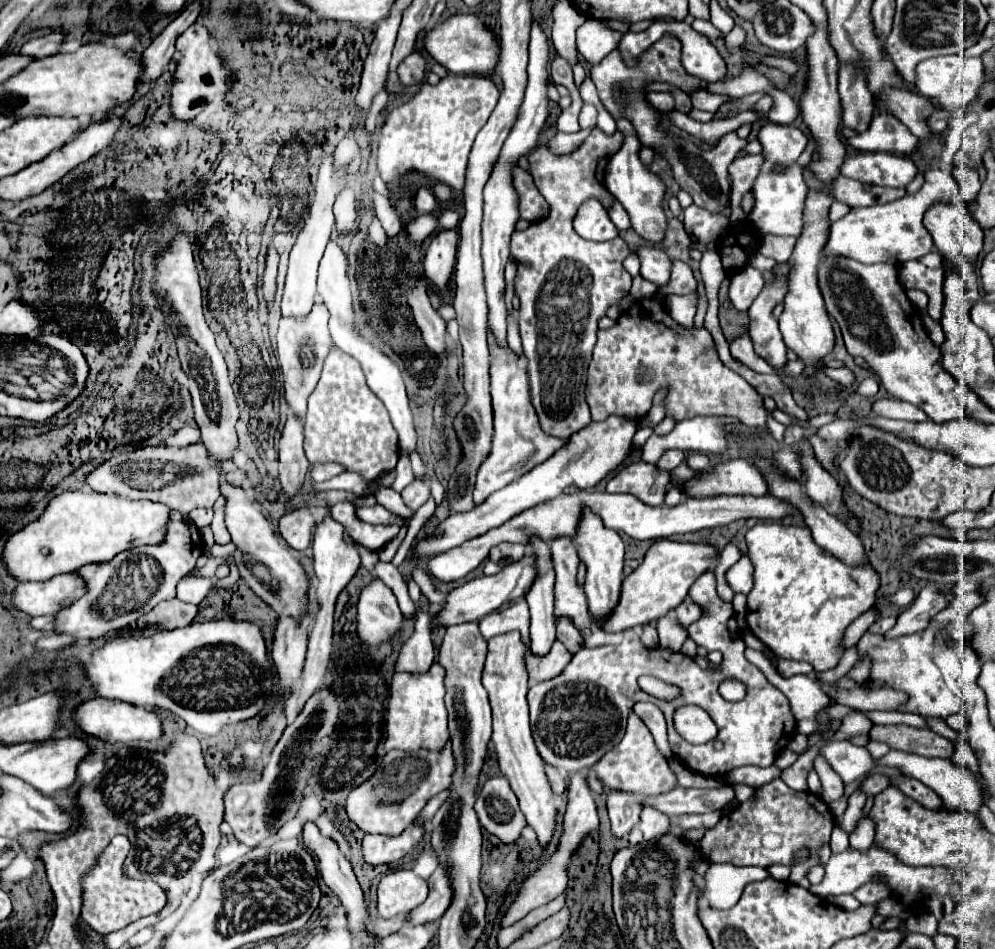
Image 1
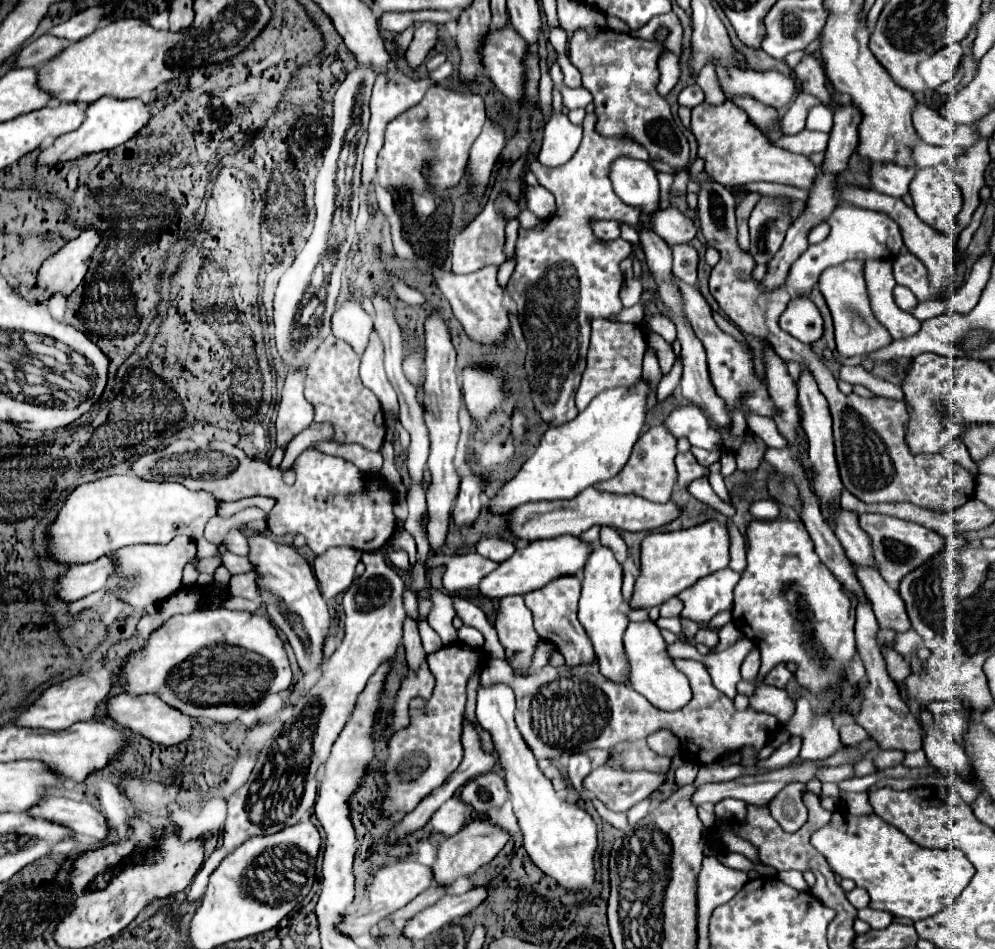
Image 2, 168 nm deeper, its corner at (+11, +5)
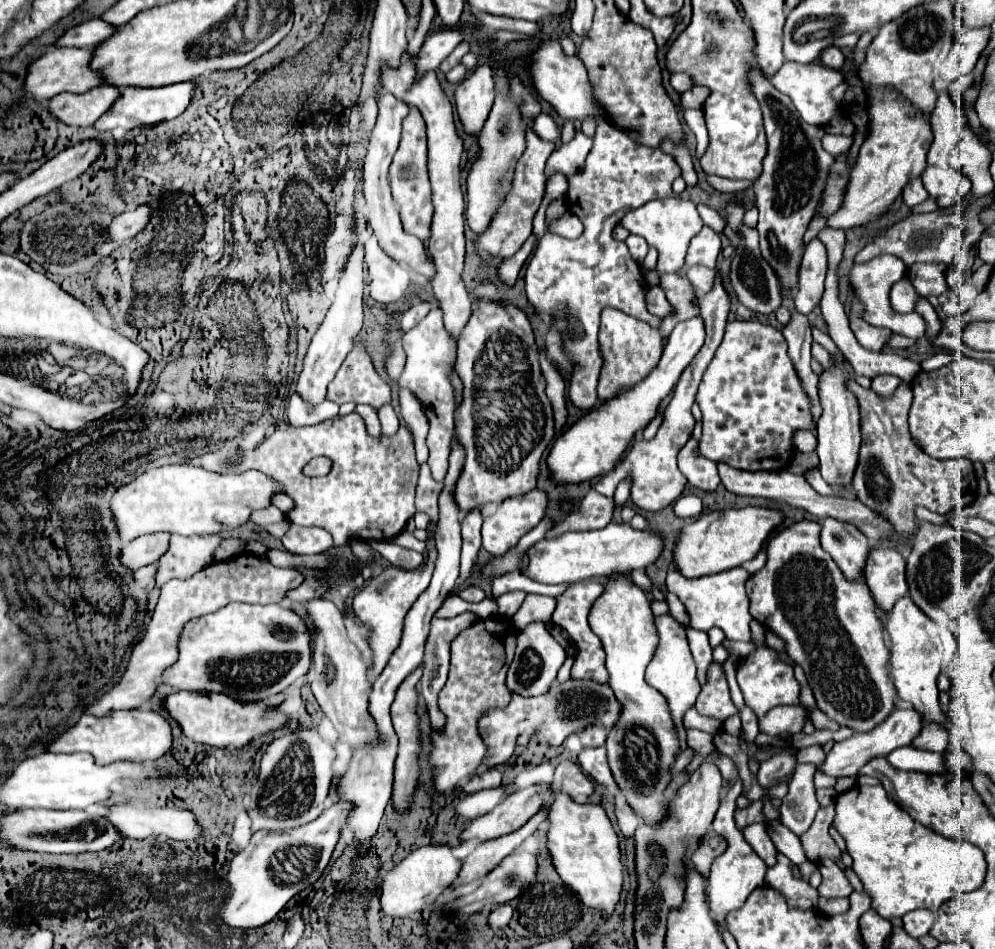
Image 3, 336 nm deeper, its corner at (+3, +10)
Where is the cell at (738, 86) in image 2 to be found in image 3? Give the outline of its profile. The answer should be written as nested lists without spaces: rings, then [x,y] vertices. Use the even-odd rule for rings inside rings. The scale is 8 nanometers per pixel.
[[[792,61],[784,63],[782,69],[770,79],[772,85],[782,91],[784,95],[788,95],[794,103],[794,107],[798,109],[798,113],[802,115],[802,119],[810,125],[826,125],[836,113],[844,111],[842,101],[836,101],[830,93],[834,87],[838,87],[844,81],[844,75],[836,69],[830,69],[822,63],[810,63],[810,65],[796,65]]]

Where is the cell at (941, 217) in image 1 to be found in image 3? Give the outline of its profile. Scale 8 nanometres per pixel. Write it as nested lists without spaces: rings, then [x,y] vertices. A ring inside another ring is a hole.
[[[926,167],[922,183],[940,207],[952,207],[970,193],[970,179],[952,167]]]

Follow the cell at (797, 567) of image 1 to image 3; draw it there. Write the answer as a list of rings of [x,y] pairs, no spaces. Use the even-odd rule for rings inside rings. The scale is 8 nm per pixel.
[[[800,521],[788,529],[782,529],[770,539],[766,555],[766,567],[754,573],[746,583],[750,615],[786,641],[786,653],[804,669],[820,711],[836,723],[854,729],[854,733],[872,731],[872,727],[882,723],[892,713],[896,687],[888,677],[890,647],[884,637],[884,623],[876,611],[868,585],[848,581],[842,575],[834,559],[820,545],[820,525],[816,521]]]

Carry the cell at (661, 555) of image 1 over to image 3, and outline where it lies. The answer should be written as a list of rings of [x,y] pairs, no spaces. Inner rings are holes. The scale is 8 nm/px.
[[[768,507],[714,511],[684,527],[674,551],[674,567],[686,577],[702,577],[740,567],[756,557],[768,535],[784,521],[784,513]]]

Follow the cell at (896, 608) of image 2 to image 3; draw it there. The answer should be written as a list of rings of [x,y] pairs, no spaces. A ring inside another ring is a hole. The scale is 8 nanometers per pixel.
[[[906,595],[894,605],[892,613],[888,615],[886,627],[892,641],[890,675],[898,689],[900,699],[912,703],[924,715],[926,723],[930,721],[944,723],[942,709],[938,703],[938,687],[936,687],[936,677],[940,673],[940,661],[942,661],[942,643],[940,643],[940,633],[936,623],[928,619],[928,615],[924,615]]]

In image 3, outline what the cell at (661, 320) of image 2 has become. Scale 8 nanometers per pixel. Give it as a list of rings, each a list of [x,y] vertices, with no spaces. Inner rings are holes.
[[[700,315],[688,321],[680,321],[668,337],[668,345],[664,347],[660,363],[652,369],[652,373],[646,379],[642,379],[630,391],[610,399],[600,409],[584,415],[578,423],[568,427],[554,441],[552,451],[548,455],[548,467],[552,471],[552,477],[558,483],[582,483],[586,479],[612,471],[614,463],[622,457],[628,443],[636,437],[640,429],[644,429],[644,425],[652,421],[660,401],[672,391],[672,385],[680,379],[684,367],[688,367],[688,363],[700,351],[704,337],[706,337],[706,331]],[[688,327],[690,331],[686,331]]]

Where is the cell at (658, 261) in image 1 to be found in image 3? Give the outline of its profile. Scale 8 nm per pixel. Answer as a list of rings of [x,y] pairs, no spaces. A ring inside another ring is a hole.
[[[732,321],[726,325],[726,335],[702,377],[696,401],[700,403],[704,419],[700,453],[734,469],[752,473],[786,469],[794,455],[794,433],[800,429],[814,431],[814,419],[810,413],[812,403],[808,403],[800,377],[796,375],[796,369],[792,369],[792,359],[788,357],[788,345],[782,331],[758,321]]]

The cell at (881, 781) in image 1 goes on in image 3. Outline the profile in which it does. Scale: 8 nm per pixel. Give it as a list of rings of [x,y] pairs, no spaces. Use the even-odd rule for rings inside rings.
[[[924,727],[920,735],[912,741],[916,749],[926,749],[926,751],[946,751],[948,743],[950,743],[948,727]]]

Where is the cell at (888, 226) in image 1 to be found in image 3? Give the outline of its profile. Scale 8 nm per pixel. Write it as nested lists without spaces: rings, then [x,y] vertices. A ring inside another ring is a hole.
[[[814,237],[804,251],[802,265],[800,265],[800,285],[794,297],[794,305],[800,313],[808,315],[822,299],[824,293],[824,277],[828,271],[828,257],[826,247],[818,237]]]

